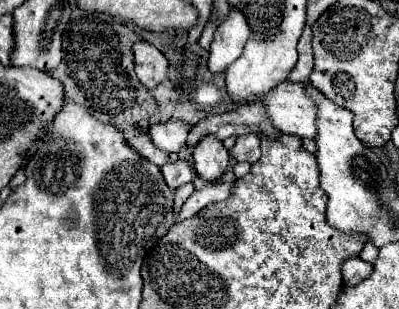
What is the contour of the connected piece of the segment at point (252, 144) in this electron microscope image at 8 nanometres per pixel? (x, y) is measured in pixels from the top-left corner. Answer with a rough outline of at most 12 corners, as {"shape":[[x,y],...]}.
{"shape":[[256,134],[236,138],[232,156],[244,162],[258,162],[260,138]]}

